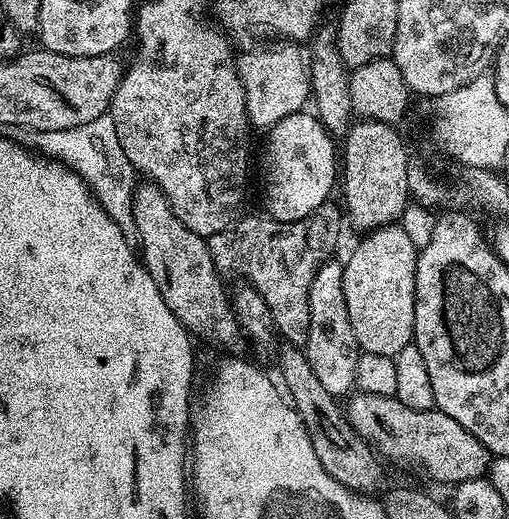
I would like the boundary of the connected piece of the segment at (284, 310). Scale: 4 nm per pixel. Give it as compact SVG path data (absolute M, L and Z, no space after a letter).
M333 205L322 206L316 214L301 218L295 222L277 222L269 216L250 218L241 223L242 231L230 242L230 250L234 253L234 262L246 273L245 281L260 292L264 304L268 304L270 314L276 323L276 329L283 339L291 346L305 347L308 340L308 292L312 288L312 280L316 272L328 261L338 242L338 214Z

